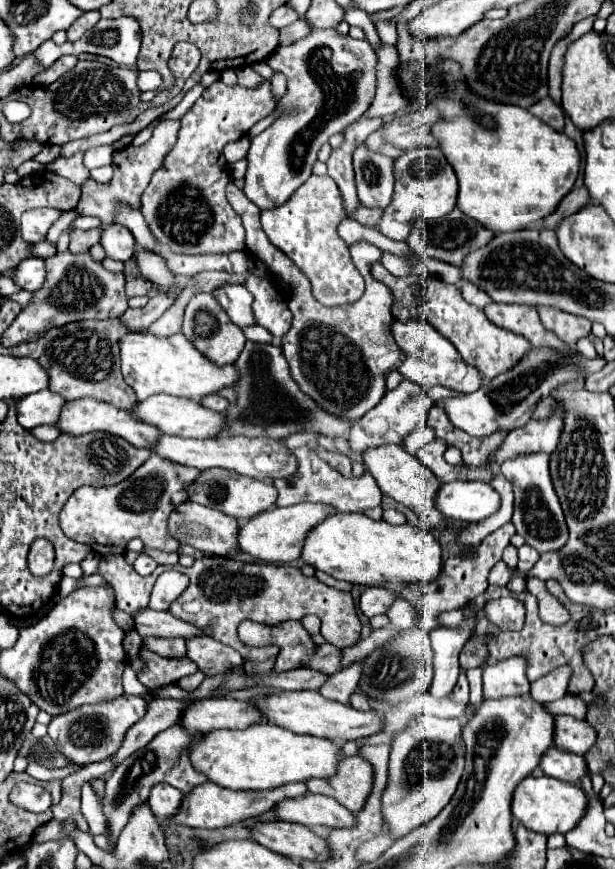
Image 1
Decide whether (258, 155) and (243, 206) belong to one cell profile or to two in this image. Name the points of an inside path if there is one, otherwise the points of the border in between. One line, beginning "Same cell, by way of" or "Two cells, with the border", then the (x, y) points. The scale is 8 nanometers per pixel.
Two cells, with the border (243, 190), (243, 192), (246, 194), (246, 197), (248, 197), (248, 199), (250, 199), (252, 203), (255, 203), (261, 210)

